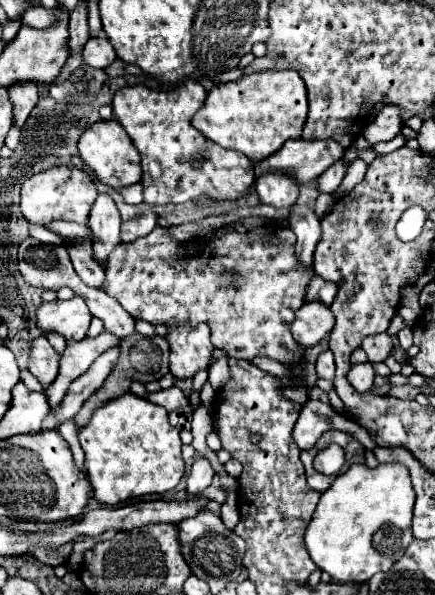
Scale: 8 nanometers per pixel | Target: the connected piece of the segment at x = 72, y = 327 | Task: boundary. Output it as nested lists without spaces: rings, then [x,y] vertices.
[[[80,296],[44,302],[38,310],[38,326],[42,332],[58,332],[66,340],[82,340],[88,332],[90,320],[92,314]]]

